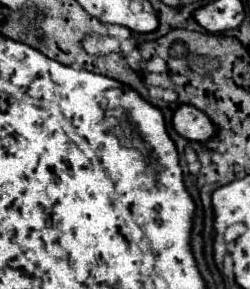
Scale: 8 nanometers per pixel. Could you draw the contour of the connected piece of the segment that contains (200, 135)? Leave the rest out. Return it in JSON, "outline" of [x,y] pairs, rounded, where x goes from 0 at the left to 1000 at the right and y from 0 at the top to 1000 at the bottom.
{"outline":[[[724,360],[692,388],[684,436],[716,471],[748,484],[788,484],[788,491],[820,491],[852,478],[852,464],[868,464],[868,450],[852,450],[852,422],[804,381],[756,360]]]}

